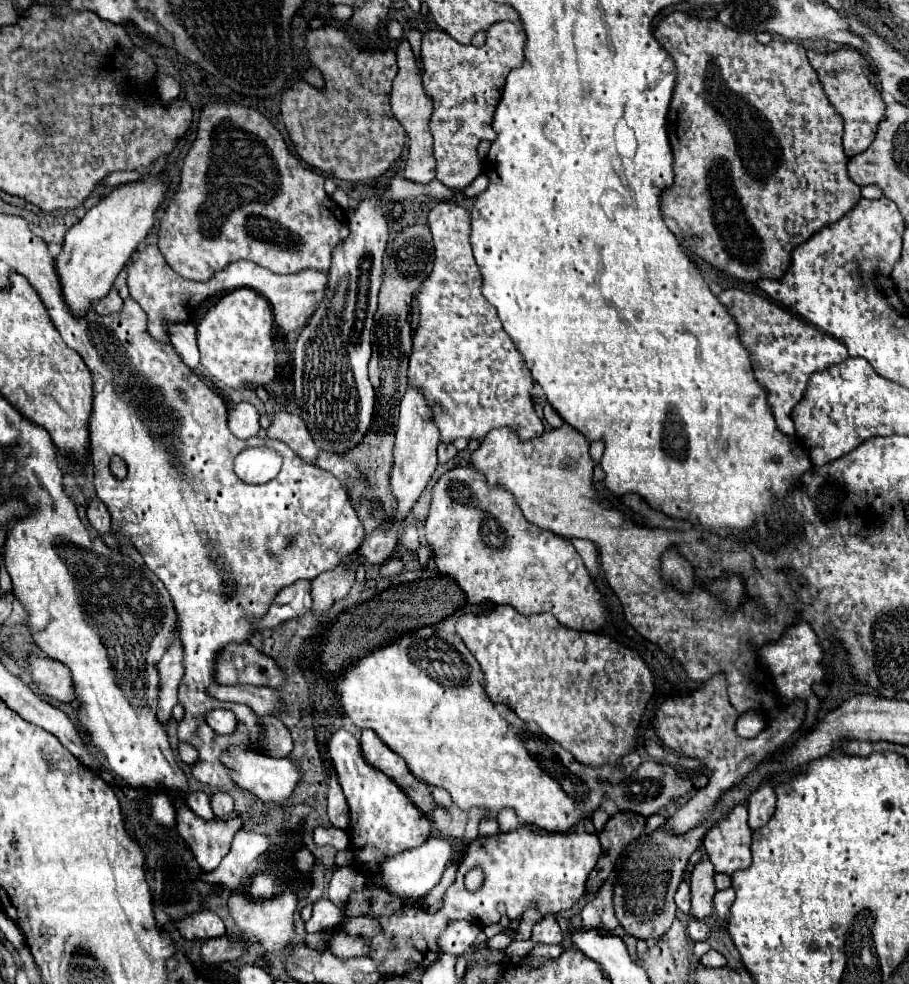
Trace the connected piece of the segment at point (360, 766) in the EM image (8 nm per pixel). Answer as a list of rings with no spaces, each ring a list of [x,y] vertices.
[[[348,730],[334,732],[328,742],[328,752],[350,806],[350,836],[358,866],[362,866],[366,872],[376,872],[380,860],[386,856],[394,856],[406,848],[416,848],[428,840],[428,816],[416,808],[412,800],[386,774],[364,760],[361,745]]]

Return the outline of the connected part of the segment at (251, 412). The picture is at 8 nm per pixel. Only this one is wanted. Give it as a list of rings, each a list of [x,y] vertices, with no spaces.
[[[236,404],[234,408],[230,408],[228,412],[228,428],[236,438],[252,438],[258,434],[260,424],[258,424],[260,414],[256,412],[256,408],[252,404]]]

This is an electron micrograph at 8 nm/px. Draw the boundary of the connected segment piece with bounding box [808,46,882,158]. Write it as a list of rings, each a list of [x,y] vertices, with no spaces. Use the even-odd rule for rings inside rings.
[[[838,48],[836,52],[830,54],[808,54],[810,64],[820,76],[820,84],[830,100],[830,104],[836,108],[836,112],[844,120],[844,154],[852,158],[854,154],[860,154],[866,150],[866,146],[872,144],[874,138],[874,128],[878,122],[872,118],[882,116],[882,98],[878,96],[876,82],[872,80],[872,68],[866,62],[866,58],[854,50],[854,48]]]

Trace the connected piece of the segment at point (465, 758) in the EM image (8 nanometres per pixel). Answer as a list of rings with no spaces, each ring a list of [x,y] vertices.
[[[436,626],[414,630],[384,650],[370,654],[360,666],[352,666],[338,684],[338,692],[342,694],[342,708],[352,722],[358,728],[372,728],[390,750],[406,760],[408,770],[418,780],[432,788],[444,788],[460,810],[468,812],[474,806],[484,810],[492,820],[510,808],[522,824],[534,824],[554,834],[570,832],[602,806],[606,798],[604,784],[620,784],[640,766],[636,752],[628,754],[628,758],[620,758],[626,770],[618,770],[618,766],[602,766],[602,770],[598,770],[576,762],[568,750],[544,736],[536,724],[526,724],[506,704],[494,704],[484,690],[482,668],[464,640]]]

